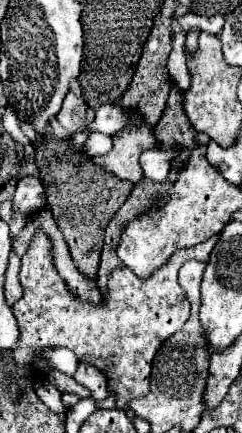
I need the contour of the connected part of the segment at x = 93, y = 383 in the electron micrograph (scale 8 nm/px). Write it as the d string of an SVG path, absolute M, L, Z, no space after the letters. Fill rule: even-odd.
M79 364L77 372L73 374L75 382L85 386L89 392L91 392L91 398L93 400L105 400L109 396L109 390L105 388L105 378L97 372L97 368L93 366L87 366L87 364Z

